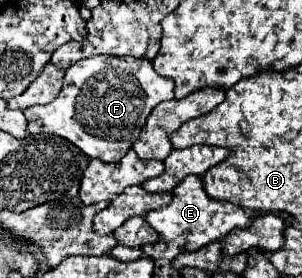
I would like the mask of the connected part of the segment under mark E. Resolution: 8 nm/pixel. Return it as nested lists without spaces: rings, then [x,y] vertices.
[[[185,178],[185,182],[179,182],[171,194],[173,194],[171,202],[167,206],[151,210],[145,216],[145,220],[167,242],[175,240],[181,234],[187,234],[185,250],[189,250],[189,252],[195,252],[201,246],[211,244],[211,242],[221,242],[235,228],[251,226],[251,218],[245,214],[245,210],[241,206],[219,202],[219,200],[209,200],[209,196],[203,190],[201,178]]]

